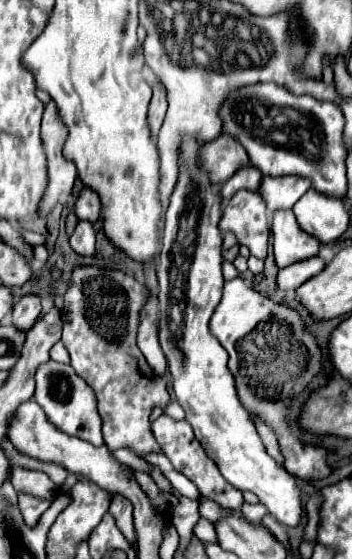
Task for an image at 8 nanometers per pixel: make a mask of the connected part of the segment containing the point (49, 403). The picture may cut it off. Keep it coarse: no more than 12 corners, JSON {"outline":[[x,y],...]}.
{"outline":[[71,365],[37,367],[35,401],[69,435],[105,445],[93,389]]}

